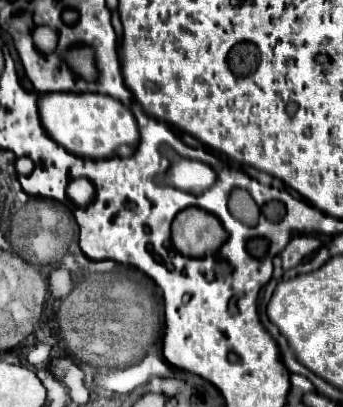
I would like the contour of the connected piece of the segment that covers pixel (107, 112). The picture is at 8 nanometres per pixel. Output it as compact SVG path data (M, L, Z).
M43 94L39 98L39 114L47 134L67 152L83 158L111 158L119 146L137 146L139 142L131 110L105 94Z

